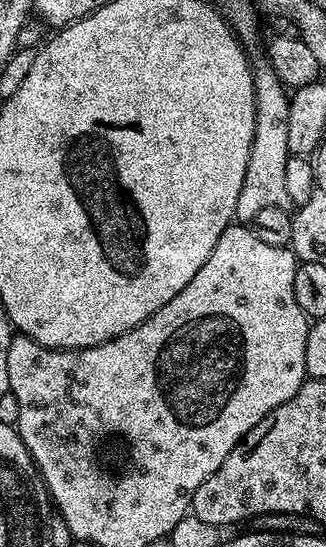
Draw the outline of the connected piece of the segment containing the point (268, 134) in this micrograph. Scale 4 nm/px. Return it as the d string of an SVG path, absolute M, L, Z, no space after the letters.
M268 65L257 66L256 77L256 128L250 149L250 161L246 179L242 181L242 193L238 193L236 219L241 224L251 224L252 219L265 207L288 207L290 193L286 193L286 161L290 145L289 92Z

